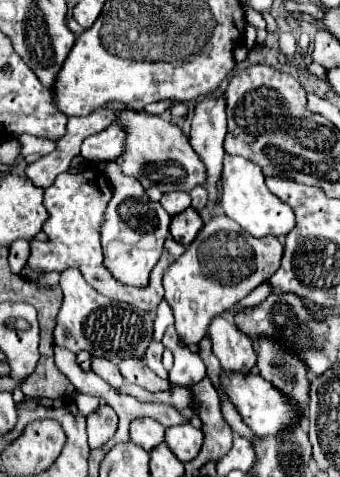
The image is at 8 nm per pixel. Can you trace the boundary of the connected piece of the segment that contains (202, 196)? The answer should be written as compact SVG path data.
M197 187L197 189L193 189L193 191L191 191L191 199L193 199L191 207L197 209L197 211L201 213L201 211L205 209L205 205L207 205L207 189L205 189L205 187Z

